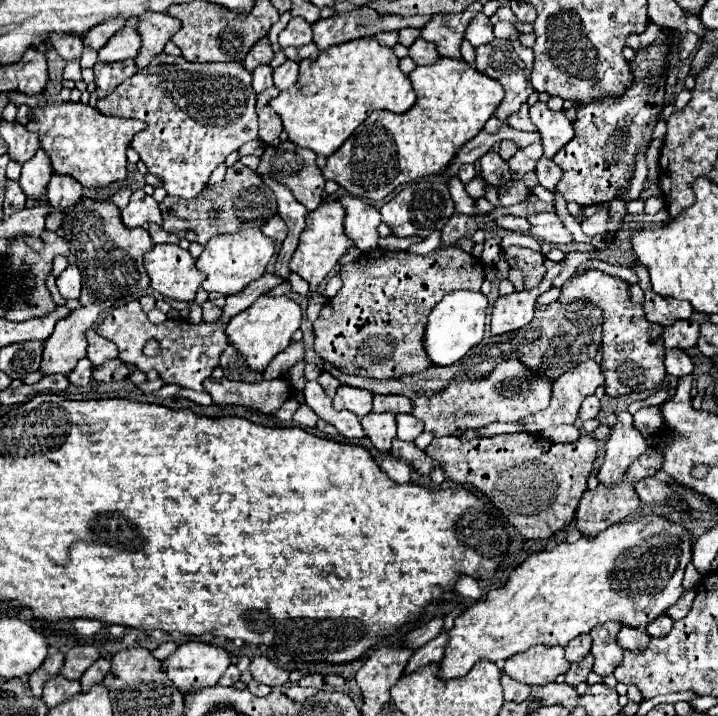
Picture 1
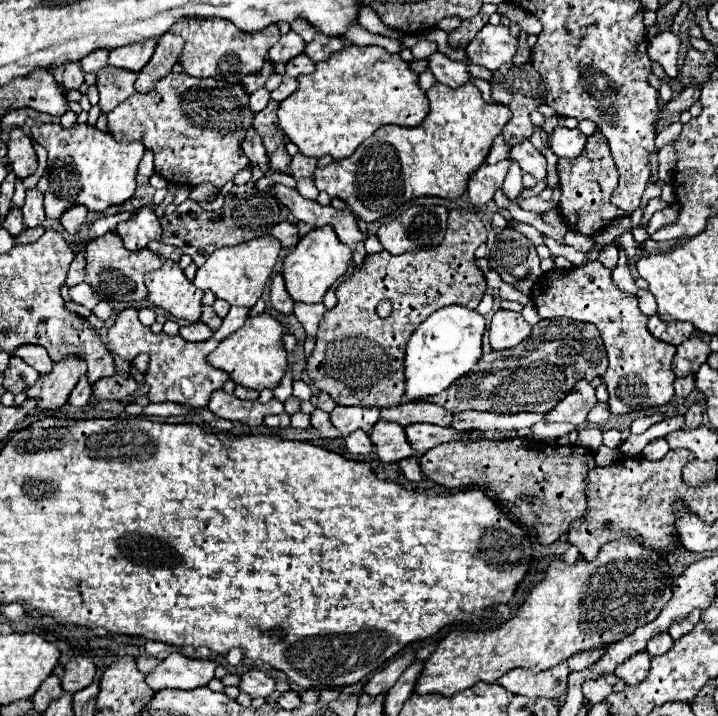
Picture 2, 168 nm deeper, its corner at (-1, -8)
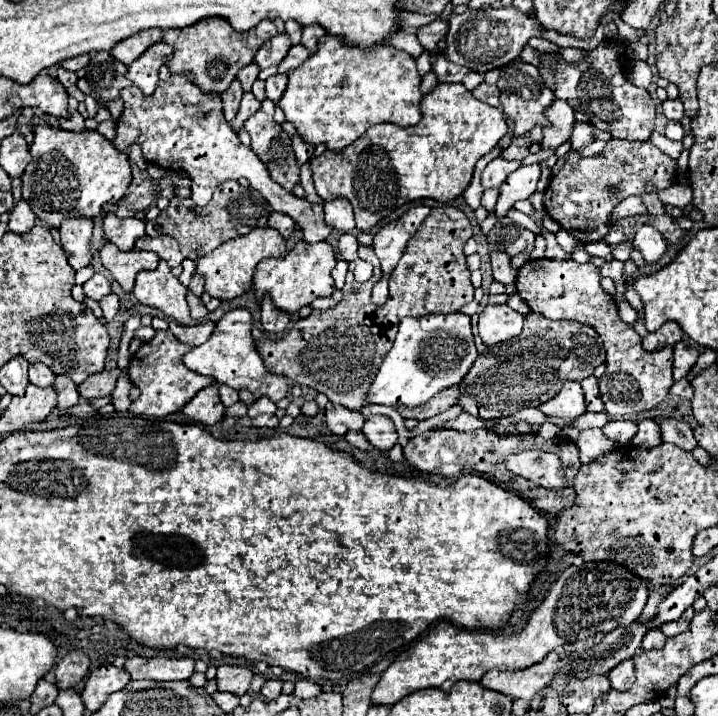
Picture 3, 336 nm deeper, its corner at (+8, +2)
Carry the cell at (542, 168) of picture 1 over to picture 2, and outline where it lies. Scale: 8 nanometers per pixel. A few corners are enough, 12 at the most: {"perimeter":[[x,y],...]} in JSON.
{"perimeter":[[529,140],[509,156],[537,182],[547,176],[545,156]]}

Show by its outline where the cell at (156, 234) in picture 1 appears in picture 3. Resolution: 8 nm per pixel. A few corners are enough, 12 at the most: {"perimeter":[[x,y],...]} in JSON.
{"perimeter":[[170,236],[146,238],[136,248],[156,252],[172,268],[184,256]]}

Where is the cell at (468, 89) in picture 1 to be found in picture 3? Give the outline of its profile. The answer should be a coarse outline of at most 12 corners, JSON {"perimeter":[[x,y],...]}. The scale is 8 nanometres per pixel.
{"perimeter":[[462,84],[416,126],[376,124],[312,158],[322,200],[370,232],[408,202],[446,204],[508,132]]}

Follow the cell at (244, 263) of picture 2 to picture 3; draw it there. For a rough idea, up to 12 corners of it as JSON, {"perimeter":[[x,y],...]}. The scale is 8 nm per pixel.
{"perimeter":[[258,228],[196,260],[206,292],[234,300],[264,258],[286,256],[274,228]]}

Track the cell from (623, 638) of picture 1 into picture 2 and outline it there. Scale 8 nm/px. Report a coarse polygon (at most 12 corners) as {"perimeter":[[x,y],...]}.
{"perimeter":[[637,652],[615,668],[615,674],[627,684],[647,678],[651,658]]}

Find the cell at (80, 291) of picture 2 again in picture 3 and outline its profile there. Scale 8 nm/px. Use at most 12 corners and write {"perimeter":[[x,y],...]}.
{"perimeter":[[94,274],[82,288],[88,298],[100,302],[110,294],[110,280]]}

